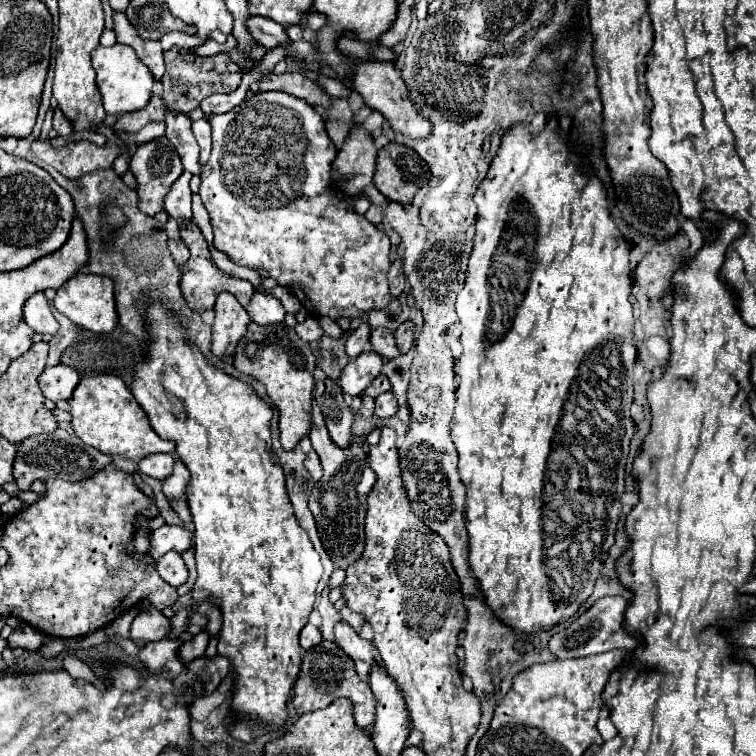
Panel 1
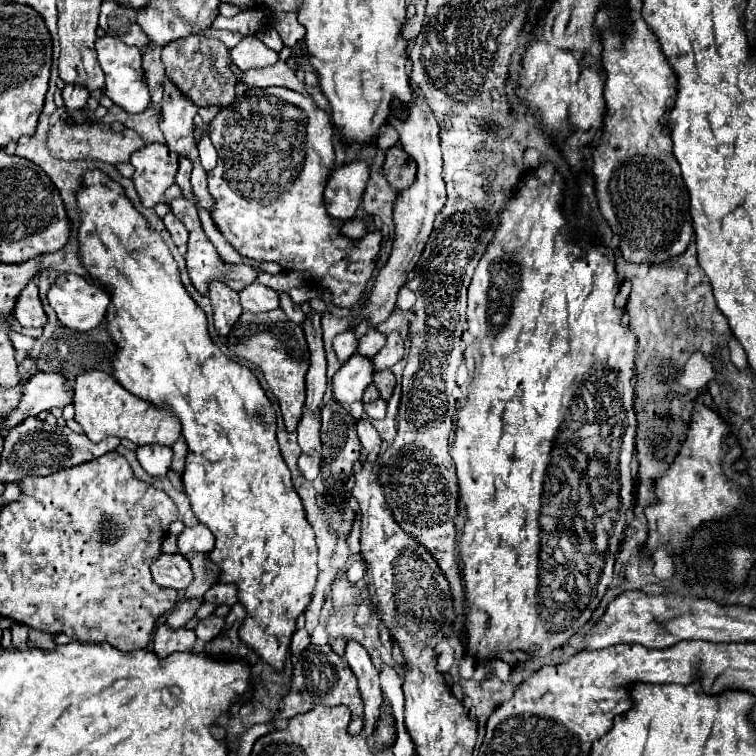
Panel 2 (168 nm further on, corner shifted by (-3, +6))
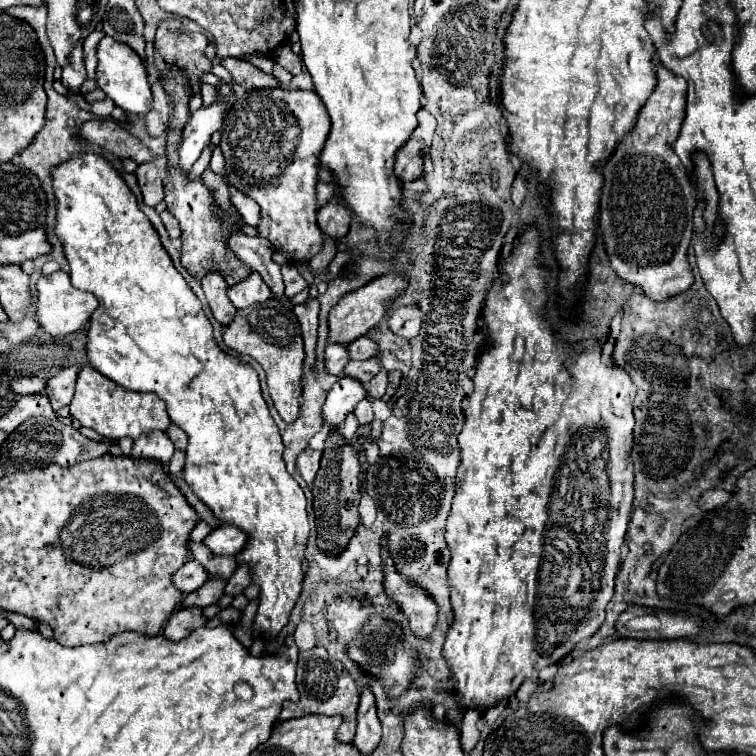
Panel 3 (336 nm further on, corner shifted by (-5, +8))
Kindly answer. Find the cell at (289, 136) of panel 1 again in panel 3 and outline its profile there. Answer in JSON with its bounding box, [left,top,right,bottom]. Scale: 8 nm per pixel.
[220,90,330,262]

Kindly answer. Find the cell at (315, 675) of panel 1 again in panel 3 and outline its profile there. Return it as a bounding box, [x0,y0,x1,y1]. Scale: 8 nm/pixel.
[280,654,358,742]

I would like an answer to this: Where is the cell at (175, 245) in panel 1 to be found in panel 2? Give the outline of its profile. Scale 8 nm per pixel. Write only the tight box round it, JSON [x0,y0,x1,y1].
[162,212,188,250]

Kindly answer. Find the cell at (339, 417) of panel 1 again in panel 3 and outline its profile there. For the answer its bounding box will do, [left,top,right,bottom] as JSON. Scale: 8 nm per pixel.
[312,430,362,556]

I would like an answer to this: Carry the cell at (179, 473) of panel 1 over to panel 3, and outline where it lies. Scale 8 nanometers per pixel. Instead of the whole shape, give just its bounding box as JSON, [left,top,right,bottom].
[166,424,188,450]

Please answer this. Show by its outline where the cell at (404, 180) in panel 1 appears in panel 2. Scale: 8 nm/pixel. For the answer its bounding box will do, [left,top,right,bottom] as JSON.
[384,144,418,192]

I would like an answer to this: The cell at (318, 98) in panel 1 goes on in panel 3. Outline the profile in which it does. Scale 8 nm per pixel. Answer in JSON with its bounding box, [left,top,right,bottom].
[222,58,278,90]

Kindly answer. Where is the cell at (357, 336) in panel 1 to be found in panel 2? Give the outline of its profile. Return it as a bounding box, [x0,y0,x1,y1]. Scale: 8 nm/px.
[334,330,358,362]

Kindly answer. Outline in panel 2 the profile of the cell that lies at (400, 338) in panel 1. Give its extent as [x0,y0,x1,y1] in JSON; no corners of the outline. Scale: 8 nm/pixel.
[372,332,404,370]

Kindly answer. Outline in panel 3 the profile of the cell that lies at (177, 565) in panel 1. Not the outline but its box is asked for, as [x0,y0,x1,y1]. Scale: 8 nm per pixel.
[174,560,208,594]

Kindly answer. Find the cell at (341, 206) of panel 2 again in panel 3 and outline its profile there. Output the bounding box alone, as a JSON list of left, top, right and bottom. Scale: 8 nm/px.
[316,204,350,240]

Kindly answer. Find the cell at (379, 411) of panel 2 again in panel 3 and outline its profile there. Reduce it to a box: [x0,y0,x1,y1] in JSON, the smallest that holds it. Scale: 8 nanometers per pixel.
[354,400,374,424]

